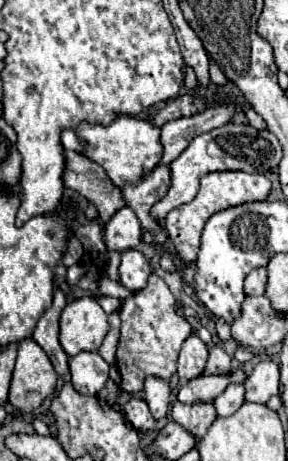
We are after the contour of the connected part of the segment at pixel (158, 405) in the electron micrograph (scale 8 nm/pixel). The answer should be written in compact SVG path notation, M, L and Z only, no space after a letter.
M147 377L145 379L145 401L155 419L163 419L169 411L171 403L171 385L161 377Z

